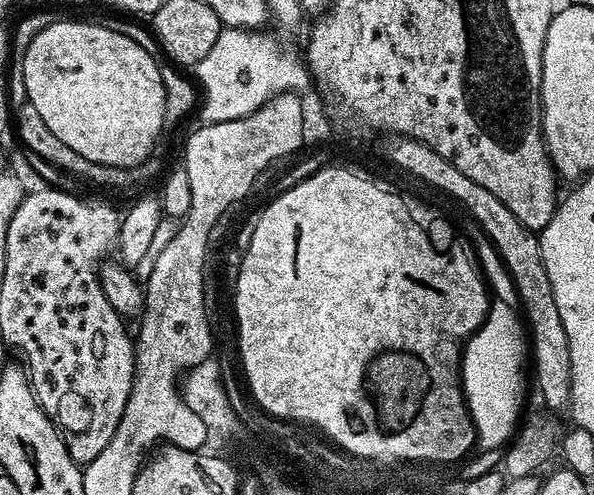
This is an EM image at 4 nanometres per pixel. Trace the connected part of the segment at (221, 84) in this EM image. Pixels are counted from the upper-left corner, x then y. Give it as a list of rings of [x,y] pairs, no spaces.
[[[223,28],[212,51],[196,66],[196,81],[202,96],[201,120],[208,125],[228,123],[252,115],[252,111],[268,104],[278,93],[305,94],[305,89],[311,88],[312,78],[307,66],[299,58],[298,61],[288,50],[281,49],[266,31]]]

